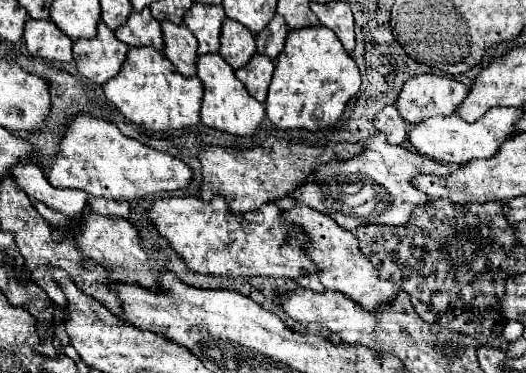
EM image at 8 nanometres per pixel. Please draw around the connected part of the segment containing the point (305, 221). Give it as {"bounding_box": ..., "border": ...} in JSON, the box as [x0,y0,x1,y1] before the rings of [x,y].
{"bounding_box":[285,205,401,313],"border":[[[297,205],[295,209],[285,211],[285,219],[303,227],[303,231],[309,235],[309,253],[317,263],[317,267],[321,269],[319,279],[325,289],[347,295],[369,313],[377,313],[385,303],[393,303],[393,299],[397,299],[397,295],[401,293],[401,287],[389,281],[381,281],[377,277],[377,269],[369,263],[369,259],[365,259],[365,255],[361,255],[357,247],[357,237],[351,231],[341,229],[331,217],[307,205]]]}

